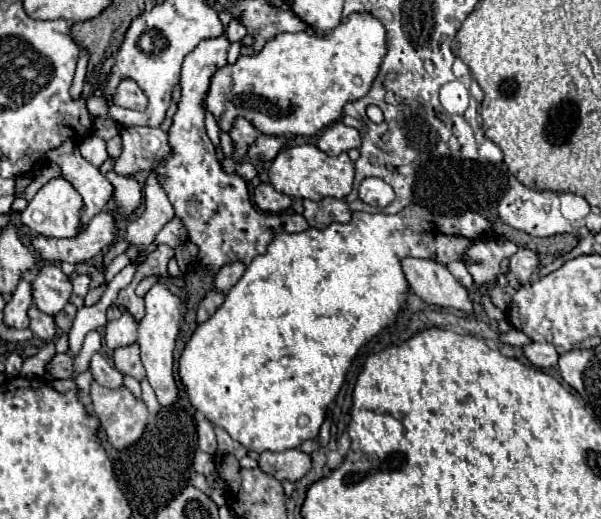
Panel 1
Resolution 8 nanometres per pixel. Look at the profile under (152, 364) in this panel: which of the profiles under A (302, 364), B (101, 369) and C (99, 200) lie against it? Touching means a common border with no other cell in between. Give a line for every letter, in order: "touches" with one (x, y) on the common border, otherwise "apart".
A: touches (176, 375)
B: apart
C: apart

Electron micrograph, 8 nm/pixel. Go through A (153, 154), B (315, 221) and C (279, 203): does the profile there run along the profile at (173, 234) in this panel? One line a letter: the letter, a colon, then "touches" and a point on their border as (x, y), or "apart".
A: apart
B: apart
C: apart

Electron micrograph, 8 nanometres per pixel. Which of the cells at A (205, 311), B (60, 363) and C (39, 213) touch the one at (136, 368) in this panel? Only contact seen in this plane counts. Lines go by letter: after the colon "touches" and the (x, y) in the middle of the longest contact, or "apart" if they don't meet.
A: apart
B: apart
C: apart

